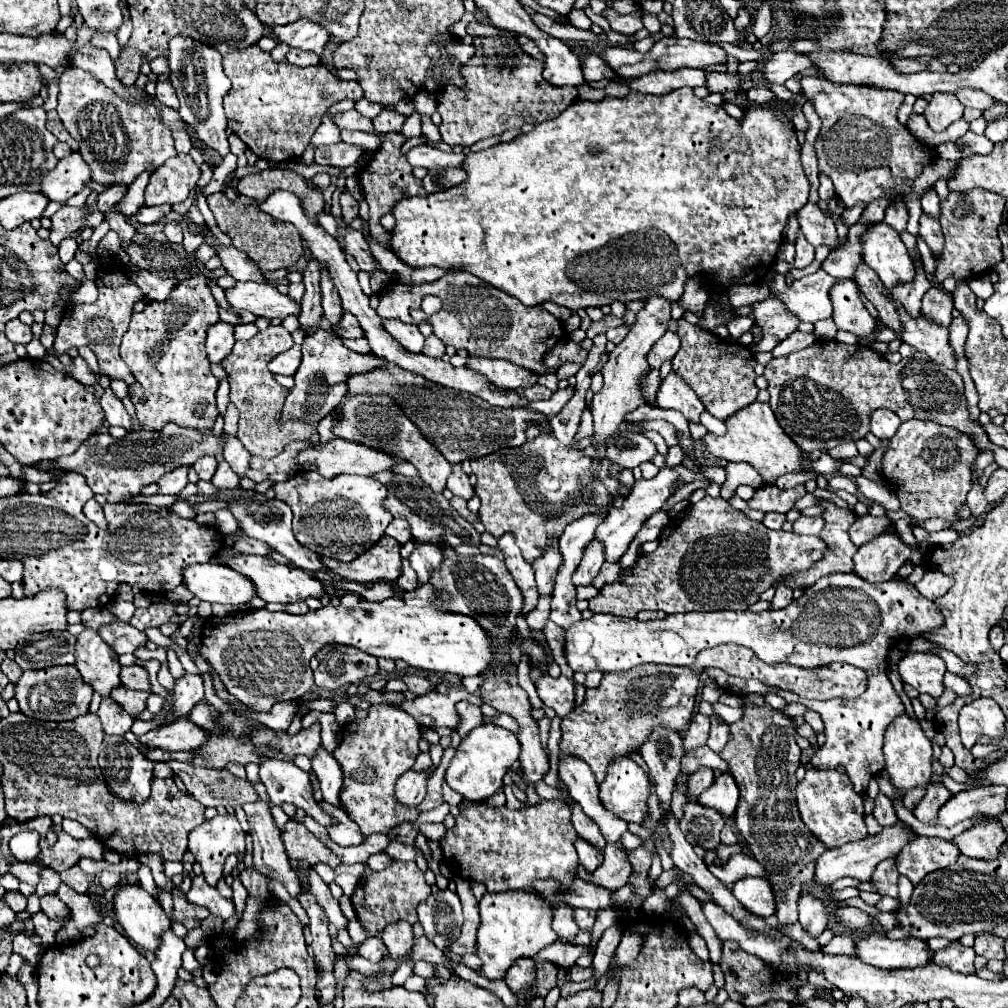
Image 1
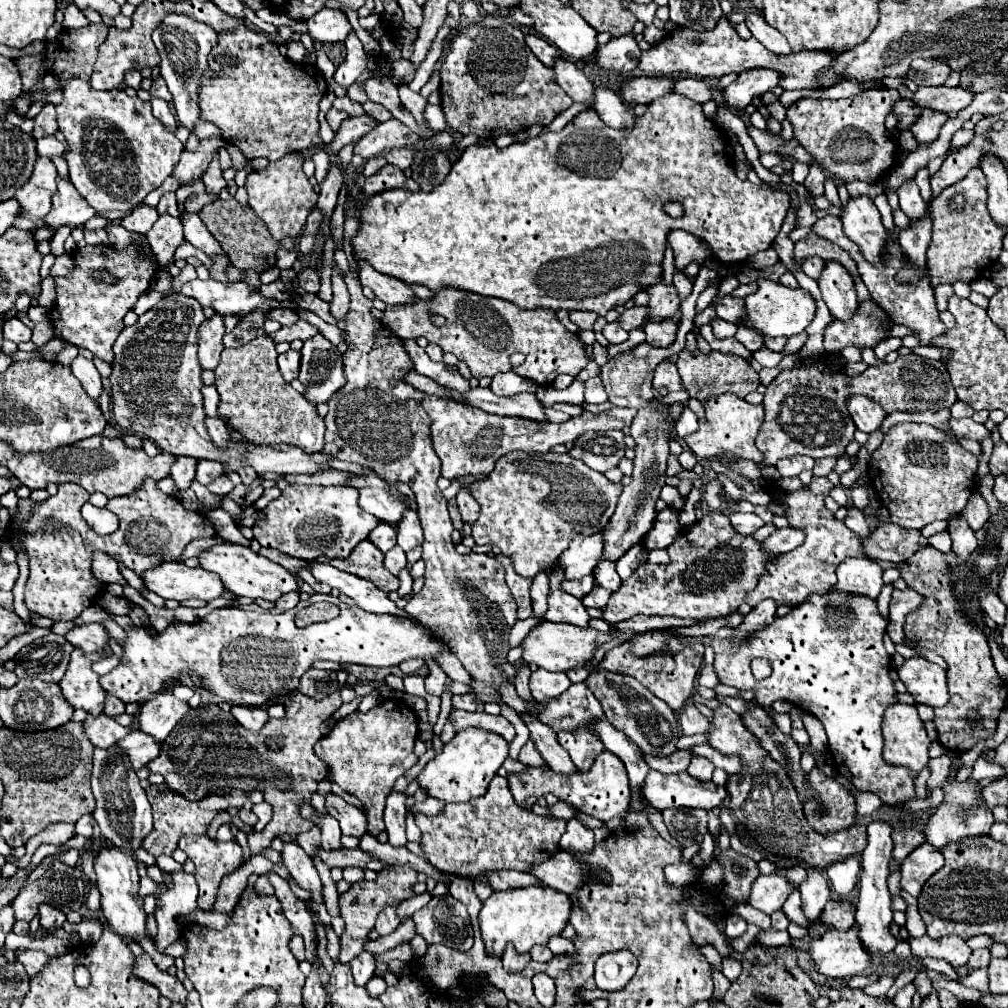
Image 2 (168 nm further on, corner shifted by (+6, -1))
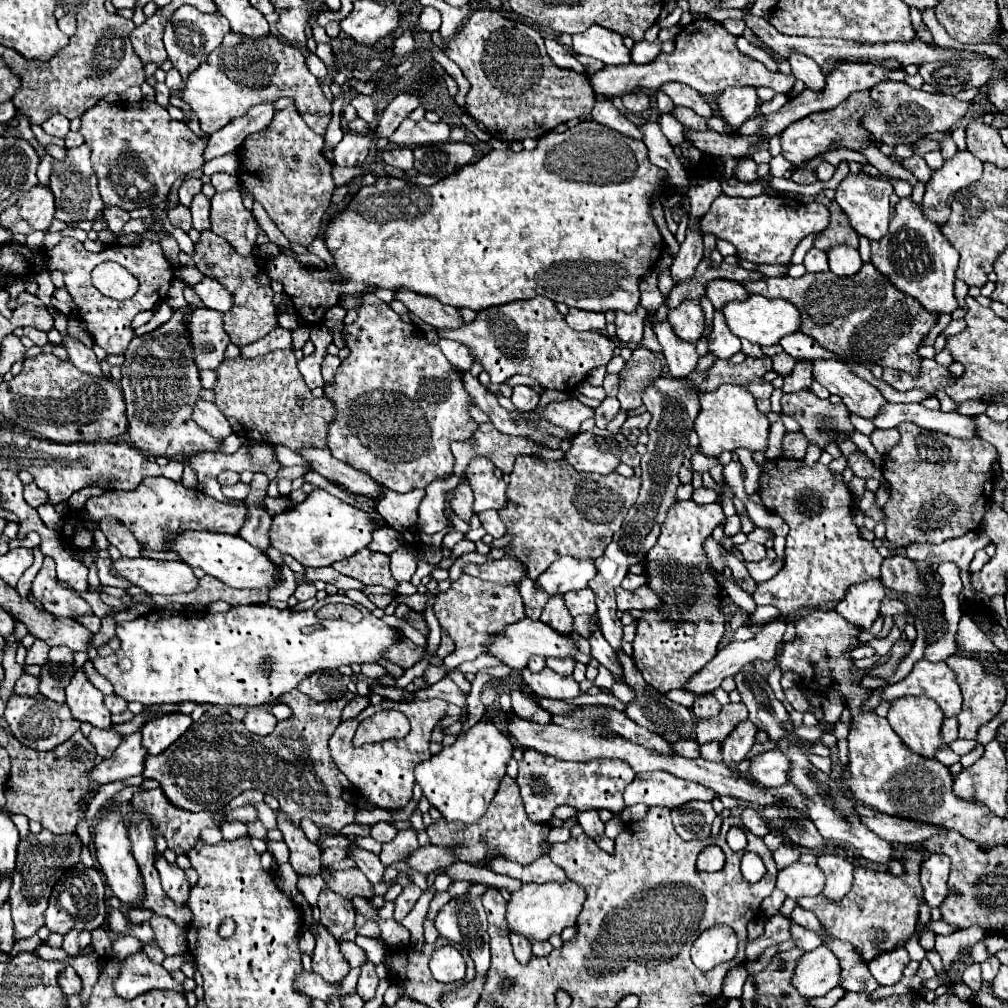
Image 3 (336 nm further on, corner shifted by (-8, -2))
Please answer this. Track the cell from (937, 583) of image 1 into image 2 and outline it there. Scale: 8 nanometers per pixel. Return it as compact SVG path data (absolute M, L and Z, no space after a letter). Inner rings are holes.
M912 589L894 591L890 601L890 623L888 623L888 635L894 643L904 643L904 619L910 611L914 611L922 603L922 597L918 593L912 593Z

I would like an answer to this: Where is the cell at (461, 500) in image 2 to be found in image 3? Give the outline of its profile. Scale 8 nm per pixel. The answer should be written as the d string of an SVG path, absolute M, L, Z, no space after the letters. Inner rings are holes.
M496 510L480 512L478 518L480 518L480 522L482 522L482 528L484 528L492 538L504 536L504 524L502 524L502 520L498 518L498 512L496 512Z

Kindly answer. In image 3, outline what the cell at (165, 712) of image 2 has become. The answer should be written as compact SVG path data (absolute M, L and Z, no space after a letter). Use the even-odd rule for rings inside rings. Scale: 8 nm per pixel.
M164 714L164 718L152 718L142 726L142 744L150 754L164 752L174 740L178 740L188 726L192 724L192 716L188 714Z

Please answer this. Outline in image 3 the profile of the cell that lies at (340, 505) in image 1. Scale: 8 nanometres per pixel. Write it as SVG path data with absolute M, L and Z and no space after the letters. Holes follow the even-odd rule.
M314 490L296 508L272 518L270 542L276 550L294 556L302 566L330 566L366 548L374 530L376 524L370 512L350 506L324 490Z

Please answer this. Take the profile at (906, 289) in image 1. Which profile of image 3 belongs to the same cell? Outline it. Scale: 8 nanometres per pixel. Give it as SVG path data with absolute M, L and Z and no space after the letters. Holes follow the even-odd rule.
M970 150L956 152L952 160L946 160L940 170L936 170L926 184L926 194L922 200L922 214L942 226L950 216L950 198L960 190L970 186L980 178L982 162L970 154Z

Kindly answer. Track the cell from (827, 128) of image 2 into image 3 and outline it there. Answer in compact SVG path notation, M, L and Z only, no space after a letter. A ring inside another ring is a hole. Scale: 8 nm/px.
M860 90L856 94L850 94L848 100L844 100L840 106L836 106L832 110L808 114L808 118L802 118L800 122L794 122L792 126L788 126L788 130L784 130L782 156L786 160L790 160L794 166L798 166L800 160L810 160L816 154L828 152L834 146L850 148L852 152L862 154L866 146L876 144L876 138L872 138L872 134L868 134L868 130L864 130L864 126L860 126L860 118L864 118L864 114L868 114L868 110L872 110L874 106L876 106L876 102L872 102L870 90Z

